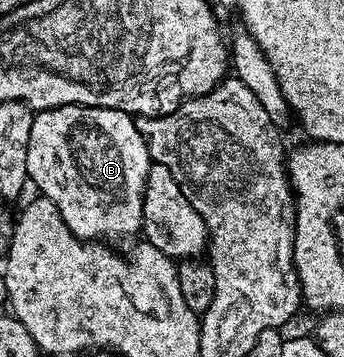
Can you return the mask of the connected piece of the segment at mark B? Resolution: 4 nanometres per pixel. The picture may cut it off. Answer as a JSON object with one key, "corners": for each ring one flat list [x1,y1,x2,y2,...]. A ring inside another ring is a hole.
{"corners":[[64,105,58,109,43,109,34,116,31,123,31,139,27,143,27,171,29,180,35,186,38,185,40,196,51,199,55,207,59,207,59,213,63,215,63,221,67,223,69,230,76,237,90,243,114,243,120,237,133,237,137,232,142,232,145,216,143,215,143,199,145,198,145,188,149,178,149,166,151,158,149,148,143,139,138,122,132,116,118,109,104,109,94,105]]}

